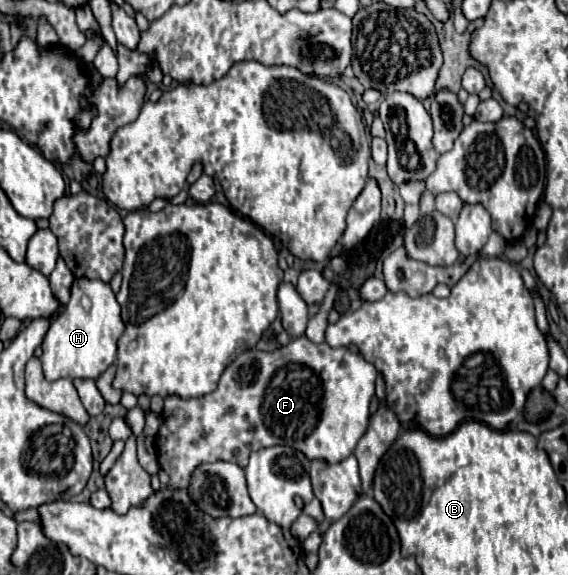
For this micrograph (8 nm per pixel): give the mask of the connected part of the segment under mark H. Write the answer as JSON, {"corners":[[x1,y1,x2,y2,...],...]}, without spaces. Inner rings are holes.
{"corners":[[76,279,72,285,72,297,60,317,50,325,44,343,42,343,42,369,48,381,56,381,60,377,70,379,98,379,116,359,116,341,126,329,120,317,120,305,110,285,102,281],[82,295,92,299,92,309,84,311,80,305]]}

